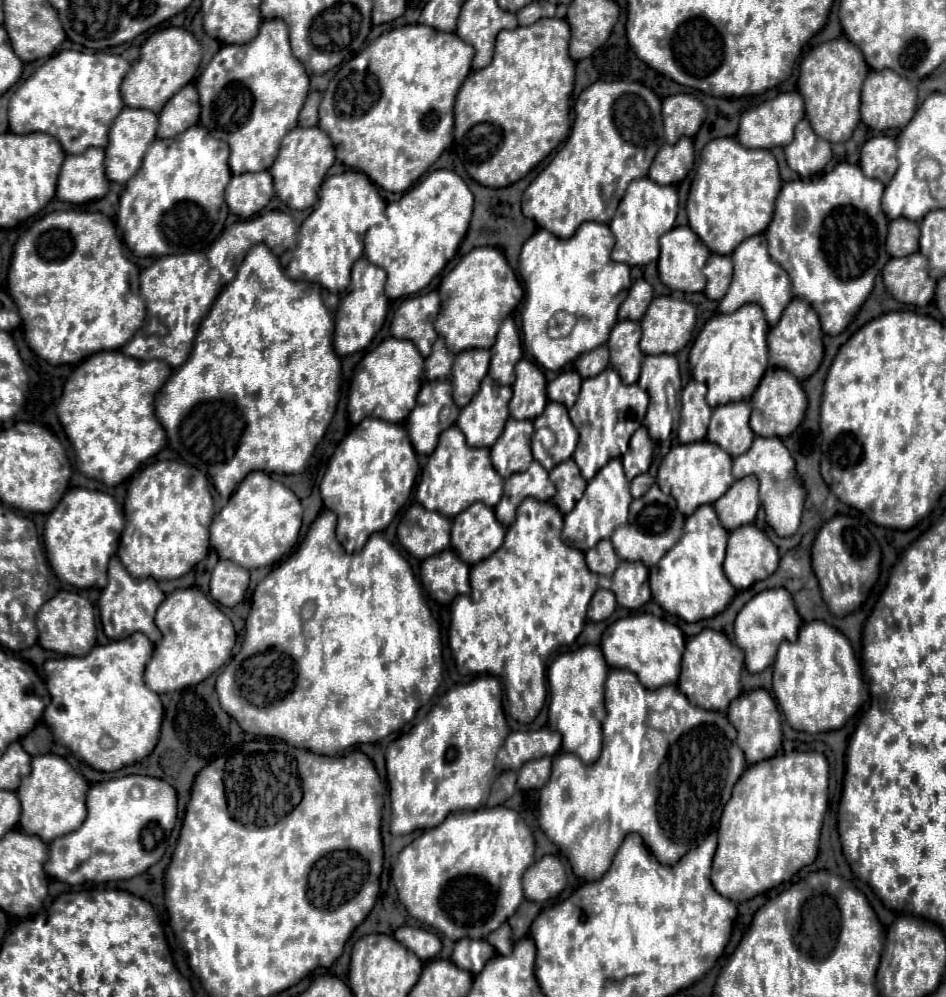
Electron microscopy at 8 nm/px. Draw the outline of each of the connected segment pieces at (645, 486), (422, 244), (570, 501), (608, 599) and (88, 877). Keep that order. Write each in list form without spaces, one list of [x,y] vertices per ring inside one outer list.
[[[649,474],[637,476],[637,478],[631,482],[631,494],[633,494],[633,498],[641,498],[641,496],[651,488],[653,482],[655,482],[655,480],[653,480]]]
[[[435,170],[413,186],[401,200],[387,206],[387,220],[367,232],[365,256],[387,272],[385,295],[391,300],[411,296],[429,286],[429,282],[457,254],[467,234],[473,212],[473,194],[451,170]]]
[[[571,458],[567,462],[557,464],[553,470],[549,470],[549,478],[553,480],[553,484],[557,488],[557,494],[553,496],[551,502],[563,514],[567,514],[575,506],[575,502],[583,496],[587,482],[583,480],[577,464]]]
[[[599,588],[595,592],[595,596],[591,598],[591,606],[589,606],[587,618],[593,620],[593,622],[599,622],[599,620],[609,618],[613,614],[613,610],[615,610],[615,596],[611,594],[611,590]]]
[[[123,776],[109,782],[94,783],[87,794],[87,820],[79,830],[65,834],[49,844],[49,860],[45,864],[45,870],[49,876],[71,886],[84,885],[86,882],[127,880],[139,876],[149,866],[161,860],[175,826],[175,818],[177,794],[163,780],[149,776]]]

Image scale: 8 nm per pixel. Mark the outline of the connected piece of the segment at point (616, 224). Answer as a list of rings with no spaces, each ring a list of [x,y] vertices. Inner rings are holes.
[[[649,178],[633,180],[625,196],[619,202],[619,210],[611,220],[609,228],[615,234],[615,248],[611,252],[613,262],[627,266],[645,266],[659,258],[659,238],[675,226],[677,218],[677,188],[675,185],[661,186]]]

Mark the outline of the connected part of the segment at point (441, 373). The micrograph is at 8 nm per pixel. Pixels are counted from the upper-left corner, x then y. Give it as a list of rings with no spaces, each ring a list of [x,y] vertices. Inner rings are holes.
[[[439,336],[433,344],[431,356],[425,360],[426,378],[429,378],[429,380],[449,378],[451,376],[451,362],[453,362],[453,354],[447,350],[445,340]]]

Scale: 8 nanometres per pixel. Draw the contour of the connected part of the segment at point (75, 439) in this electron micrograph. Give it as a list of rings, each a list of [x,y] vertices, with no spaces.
[[[121,350],[97,352],[73,370],[69,380],[65,382],[63,396],[57,406],[57,416],[65,434],[69,436],[69,442],[75,448],[79,472],[83,472],[87,478],[113,486],[135,474],[165,446],[165,430],[155,416],[153,398],[163,382],[167,382],[171,372],[171,366],[167,366],[167,362],[163,360],[143,362],[125,356]]]

